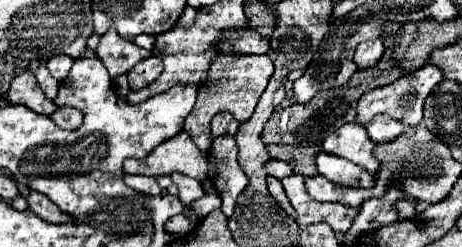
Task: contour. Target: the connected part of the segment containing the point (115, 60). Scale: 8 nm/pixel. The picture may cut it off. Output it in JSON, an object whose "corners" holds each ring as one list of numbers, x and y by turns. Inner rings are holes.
{"corners":[[109,29,109,33,105,33,99,41,97,47,97,57,101,57,103,65,107,67,109,75,115,79,117,75,129,73,139,61,151,57,153,51,147,51,139,45,135,45,133,41,125,41,121,37,117,37,117,33,113,33,113,29]]}

